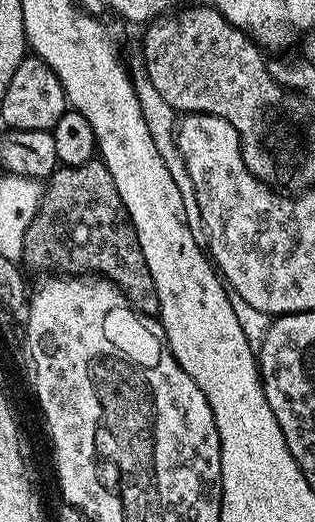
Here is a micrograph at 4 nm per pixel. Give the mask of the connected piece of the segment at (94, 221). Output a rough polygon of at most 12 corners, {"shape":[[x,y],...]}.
{"shape":[[101,161],[59,166],[21,262],[109,279],[158,314],[136,229]]}

